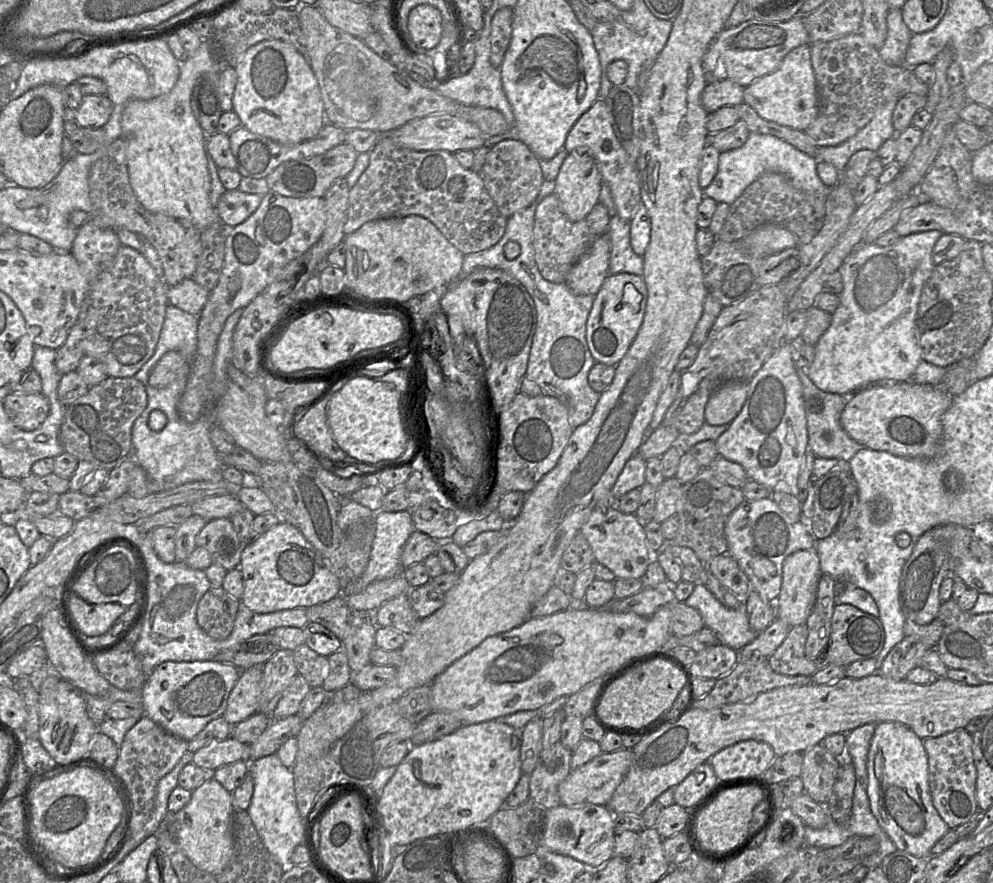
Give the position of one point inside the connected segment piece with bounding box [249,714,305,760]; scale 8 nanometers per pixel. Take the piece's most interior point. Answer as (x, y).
(280, 730)

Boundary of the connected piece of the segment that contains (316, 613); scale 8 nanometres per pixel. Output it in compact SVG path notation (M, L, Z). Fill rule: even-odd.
M339 595L329 601L306 607L308 622L316 622L330 630L339 640L345 638L348 631L350 609L345 597Z

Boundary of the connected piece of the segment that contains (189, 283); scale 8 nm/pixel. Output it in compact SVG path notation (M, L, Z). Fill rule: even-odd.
M189 278L169 287L168 301L169 304L175 307L199 316L208 300L209 294L210 290Z

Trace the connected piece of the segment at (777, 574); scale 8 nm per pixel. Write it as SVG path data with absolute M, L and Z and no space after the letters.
M771 498L745 500L729 516L725 524L725 536L728 543L728 554L739 564L755 590L764 601L775 602L782 584L782 566L787 556L798 550L815 547L816 539L809 525L804 520L792 520Z

